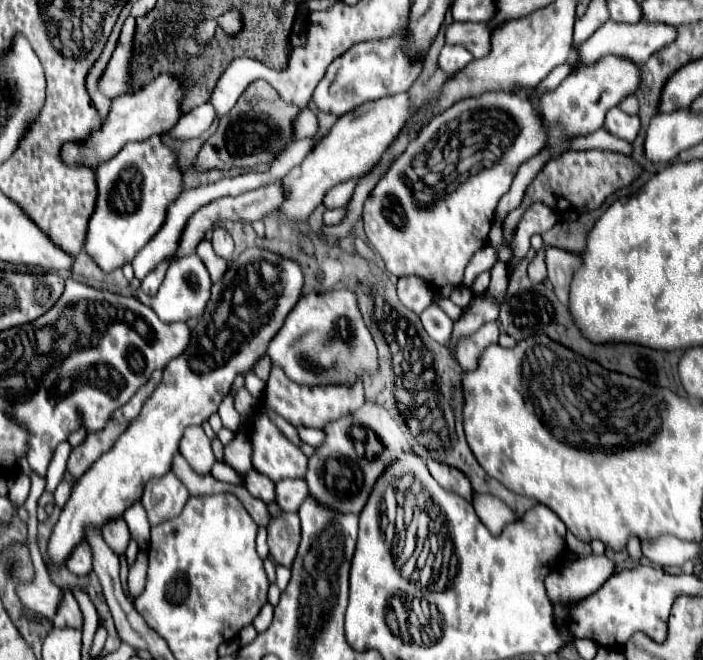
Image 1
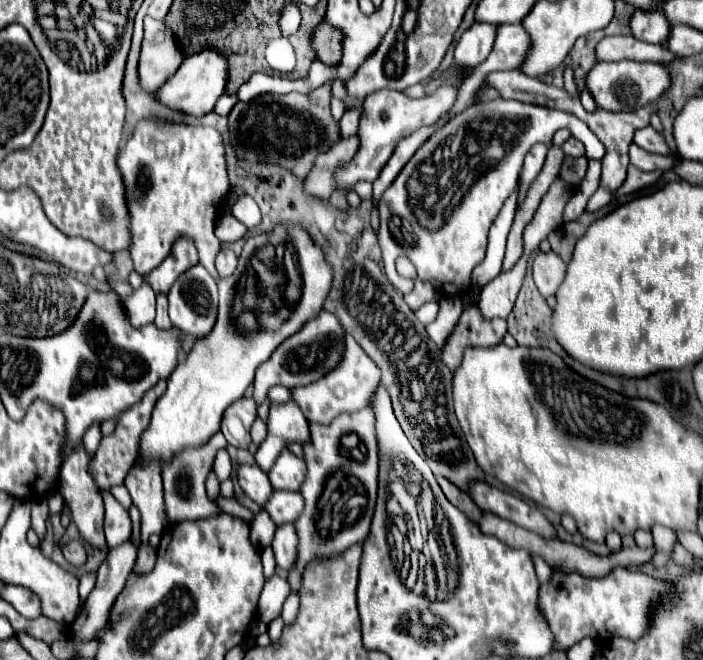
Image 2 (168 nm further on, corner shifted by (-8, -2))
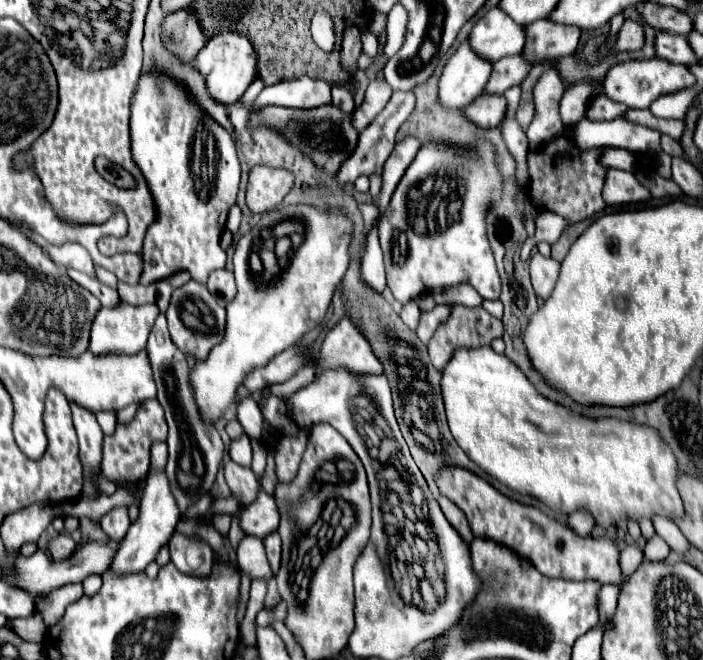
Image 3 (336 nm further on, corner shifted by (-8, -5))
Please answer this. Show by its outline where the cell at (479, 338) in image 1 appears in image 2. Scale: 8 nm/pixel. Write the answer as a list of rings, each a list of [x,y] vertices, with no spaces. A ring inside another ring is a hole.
[[[469,305],[461,313],[453,333],[447,337],[441,349],[443,363],[451,371],[455,371],[461,365],[461,357],[467,345],[469,347],[491,347],[491,345],[501,343],[505,333],[507,333],[507,323],[503,319],[485,319],[479,313],[477,305]]]

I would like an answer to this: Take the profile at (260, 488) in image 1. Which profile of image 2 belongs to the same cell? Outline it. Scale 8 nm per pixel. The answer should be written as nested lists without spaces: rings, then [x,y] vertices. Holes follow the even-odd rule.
[[[239,465],[237,467],[237,481],[245,495],[255,501],[257,505],[265,505],[265,501],[271,497],[273,487],[269,483],[269,477],[259,465]]]

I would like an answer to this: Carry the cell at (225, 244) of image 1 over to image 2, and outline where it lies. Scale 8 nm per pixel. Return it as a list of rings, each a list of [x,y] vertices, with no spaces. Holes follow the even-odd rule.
[[[223,245],[221,251],[219,251],[219,255],[217,255],[215,267],[217,267],[217,273],[219,273],[221,279],[229,277],[235,271],[235,267],[237,267],[237,255],[227,245]]]

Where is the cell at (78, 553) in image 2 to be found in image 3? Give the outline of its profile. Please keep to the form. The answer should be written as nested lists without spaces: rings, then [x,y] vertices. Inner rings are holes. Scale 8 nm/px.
[[[59,534],[57,538],[53,538],[49,542],[49,550],[51,550],[53,560],[67,560],[75,552],[75,548],[77,548],[77,544],[73,542],[73,538],[65,536],[65,534]]]

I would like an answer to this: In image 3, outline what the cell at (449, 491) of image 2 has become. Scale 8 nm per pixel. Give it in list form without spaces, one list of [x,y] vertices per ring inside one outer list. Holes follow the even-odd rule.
[[[439,496],[437,500],[439,500],[439,506],[441,506],[443,514],[445,514],[447,520],[459,530],[459,534],[463,536],[463,540],[469,542],[471,538],[475,538],[473,532],[471,532],[471,528],[469,528],[469,522],[467,522],[467,516],[463,514],[463,510],[461,510],[455,502],[451,502],[447,496]]]

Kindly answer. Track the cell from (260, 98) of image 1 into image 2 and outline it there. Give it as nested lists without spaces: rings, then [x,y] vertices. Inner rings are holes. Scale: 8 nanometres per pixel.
[[[323,85],[309,95],[289,93],[289,95],[261,95],[249,103],[237,103],[229,115],[229,137],[231,143],[237,143],[237,155],[241,159],[251,159],[259,163],[277,163],[291,169],[297,177],[307,177],[307,173],[315,167],[315,157],[331,149],[339,139],[339,123],[331,117],[331,85]]]

